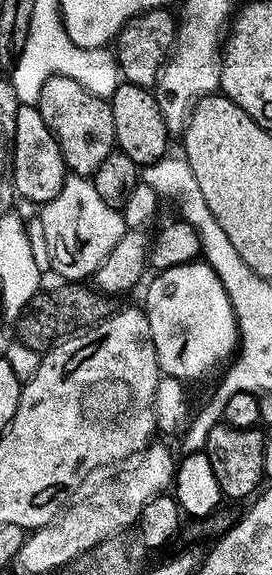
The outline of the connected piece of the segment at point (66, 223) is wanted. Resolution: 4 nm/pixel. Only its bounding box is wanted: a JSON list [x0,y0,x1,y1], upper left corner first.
[40,175,127,283]

